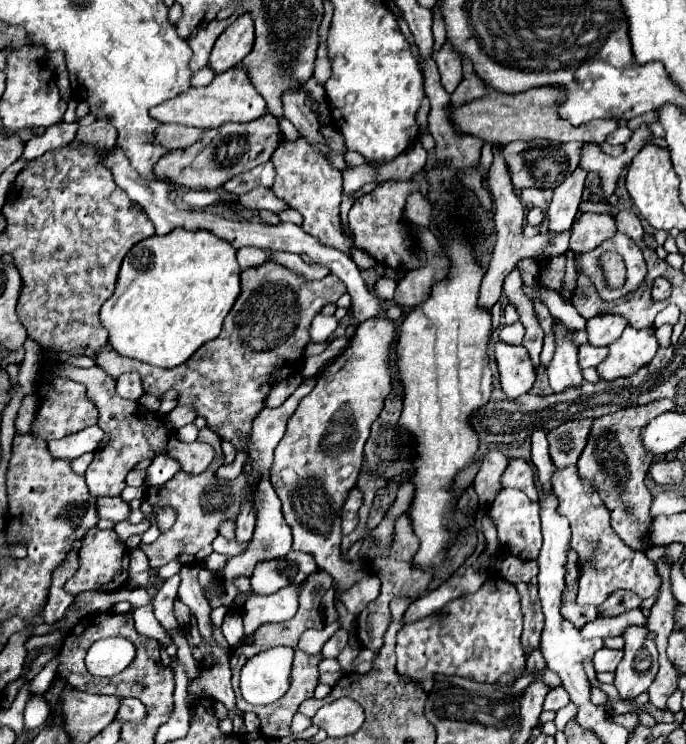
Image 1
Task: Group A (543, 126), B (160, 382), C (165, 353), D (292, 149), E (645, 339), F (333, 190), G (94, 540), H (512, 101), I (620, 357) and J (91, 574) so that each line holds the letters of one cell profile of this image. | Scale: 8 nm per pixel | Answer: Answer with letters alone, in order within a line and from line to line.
A H
B
C
D F
E I
G J

